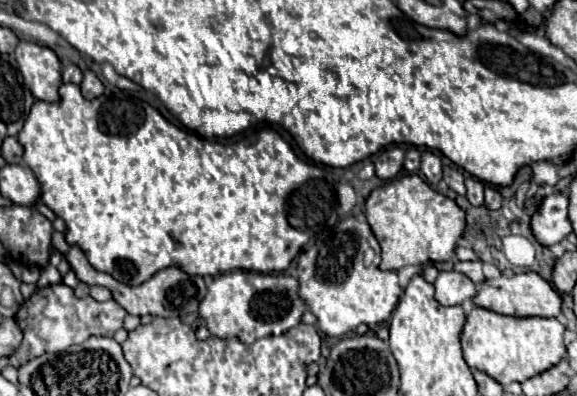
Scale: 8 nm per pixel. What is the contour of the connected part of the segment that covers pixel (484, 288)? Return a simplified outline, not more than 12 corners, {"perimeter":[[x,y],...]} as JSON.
{"perimeter":[[535,272],[485,280],[473,298],[497,314],[557,318],[561,294]]}

